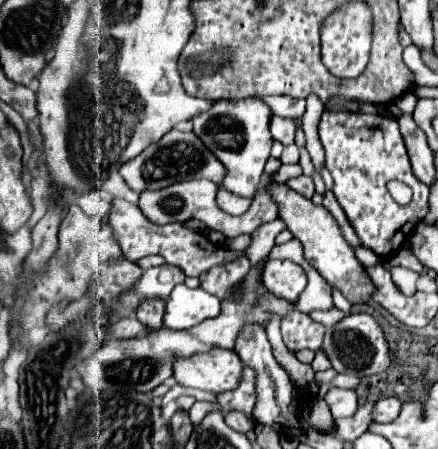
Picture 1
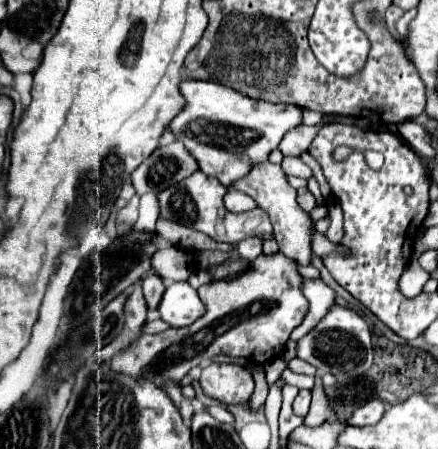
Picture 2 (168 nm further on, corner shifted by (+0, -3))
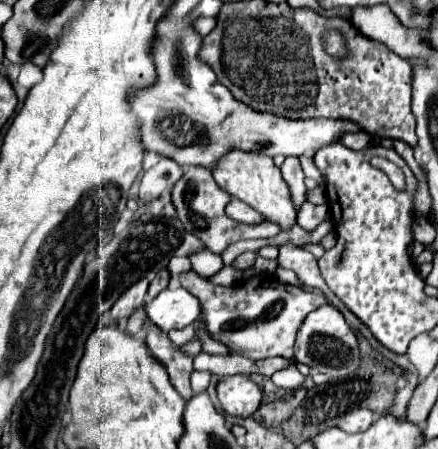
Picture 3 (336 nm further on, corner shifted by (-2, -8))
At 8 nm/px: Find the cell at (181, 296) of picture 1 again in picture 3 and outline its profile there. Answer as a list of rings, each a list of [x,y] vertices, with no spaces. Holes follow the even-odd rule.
[[[166,288],[146,304],[146,314],[162,332],[170,332],[196,322],[200,302],[184,288]]]

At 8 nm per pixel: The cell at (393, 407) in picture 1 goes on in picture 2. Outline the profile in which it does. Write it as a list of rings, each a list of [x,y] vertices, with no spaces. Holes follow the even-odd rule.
[[[372,399],[368,403],[364,403],[362,407],[358,407],[352,417],[348,419],[350,425],[356,425],[356,427],[366,427],[366,425],[376,425],[380,421],[380,417],[384,415],[386,411],[386,403],[382,399]]]

